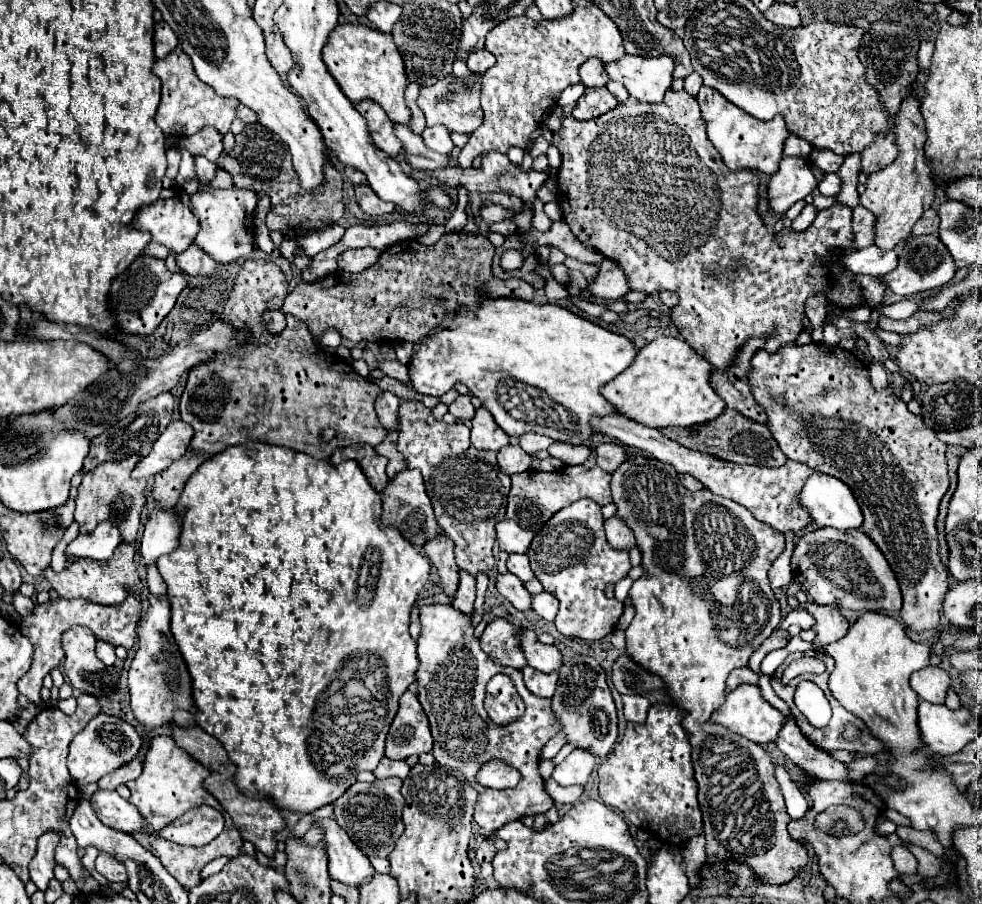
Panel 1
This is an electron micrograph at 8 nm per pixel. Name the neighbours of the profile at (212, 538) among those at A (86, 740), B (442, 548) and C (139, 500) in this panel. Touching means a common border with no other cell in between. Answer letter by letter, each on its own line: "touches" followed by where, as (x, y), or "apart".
A: apart
B: touches (426, 558)
C: apart

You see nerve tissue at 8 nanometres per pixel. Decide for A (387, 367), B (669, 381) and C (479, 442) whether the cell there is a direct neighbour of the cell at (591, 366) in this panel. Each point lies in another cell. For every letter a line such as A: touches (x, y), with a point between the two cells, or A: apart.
A: touches (408, 371)
B: touches (611, 380)
C: touches (495, 420)

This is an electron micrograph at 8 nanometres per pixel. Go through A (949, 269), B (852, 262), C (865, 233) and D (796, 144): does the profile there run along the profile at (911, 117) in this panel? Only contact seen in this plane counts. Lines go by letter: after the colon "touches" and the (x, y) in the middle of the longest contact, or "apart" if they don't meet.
A: touches (904, 241)
B: touches (884, 250)
C: touches (873, 223)
D: apart

